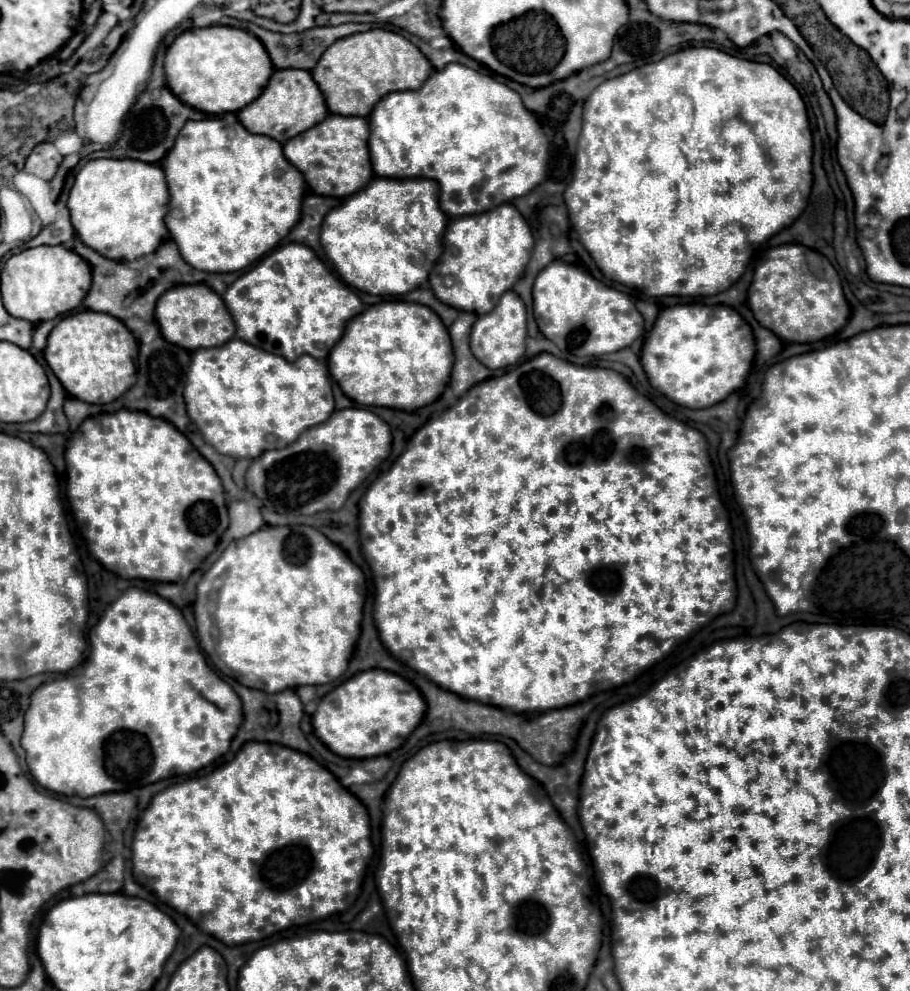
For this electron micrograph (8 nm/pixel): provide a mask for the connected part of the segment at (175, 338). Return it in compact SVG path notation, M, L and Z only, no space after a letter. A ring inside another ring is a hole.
M181 284L167 290L157 302L155 320L165 340L187 350L221 346L227 340L235 338L235 322L223 298L217 292L213 292L207 284Z

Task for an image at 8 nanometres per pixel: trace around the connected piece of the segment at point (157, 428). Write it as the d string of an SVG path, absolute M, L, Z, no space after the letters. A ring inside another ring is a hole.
M133 410L91 416L71 438L65 462L67 500L74 518L83 520L89 552L121 578L185 584L229 526L217 472L163 418ZM125 446L133 446L129 462Z

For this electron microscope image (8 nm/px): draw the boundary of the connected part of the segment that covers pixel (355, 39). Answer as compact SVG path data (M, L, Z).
M373 28L337 40L329 50L325 50L321 62L311 70L313 80L325 94L329 112L363 118L367 118L373 106L391 92L419 90L431 72L431 62L411 40L383 28Z

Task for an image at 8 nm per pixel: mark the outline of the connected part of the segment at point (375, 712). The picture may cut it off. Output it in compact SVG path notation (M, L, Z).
M373 668L351 676L325 694L313 714L313 728L335 754L345 758L373 758L399 748L423 720L425 708L421 692L411 682L399 674Z

